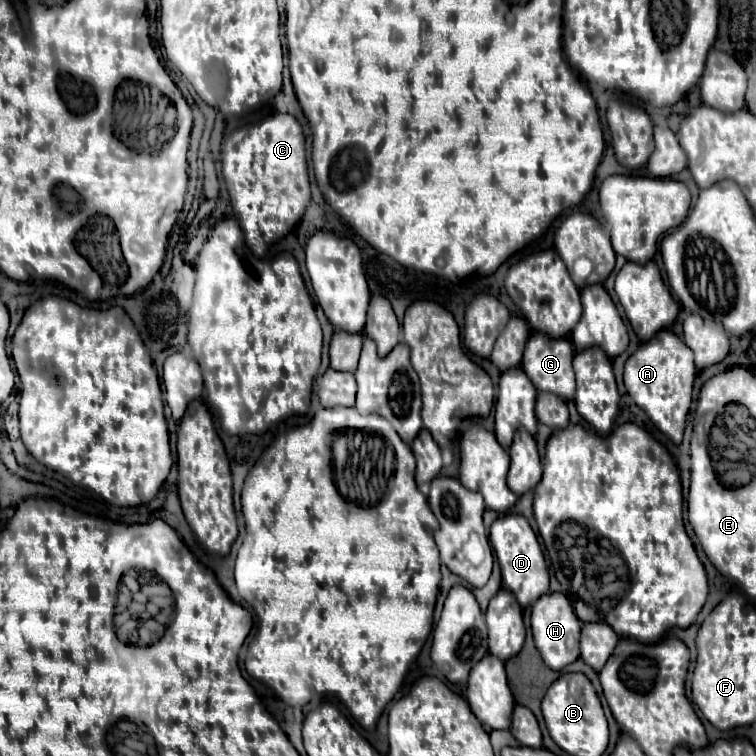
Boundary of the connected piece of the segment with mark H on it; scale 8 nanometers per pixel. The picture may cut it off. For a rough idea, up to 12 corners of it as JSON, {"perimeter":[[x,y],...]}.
{"perimeter":[[563,594],[533,604],[543,662],[559,672],[579,658],[581,622]]}

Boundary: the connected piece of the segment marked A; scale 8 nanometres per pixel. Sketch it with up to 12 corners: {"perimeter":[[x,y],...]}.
{"perimeter":[[669,330],[625,364],[633,402],[681,444],[693,352]]}

